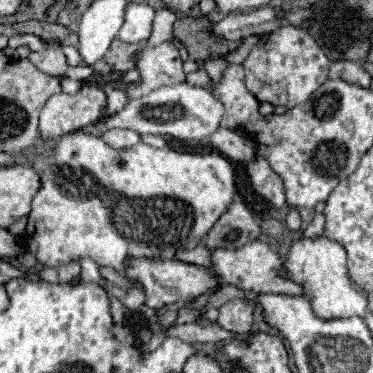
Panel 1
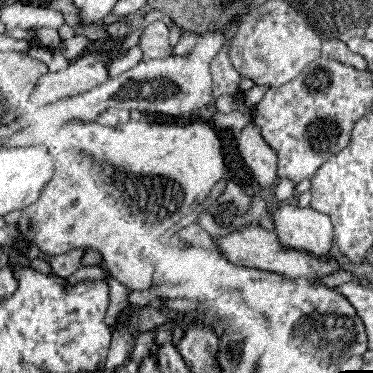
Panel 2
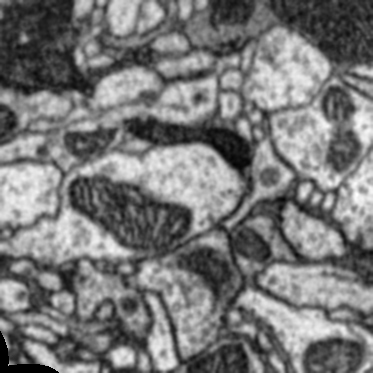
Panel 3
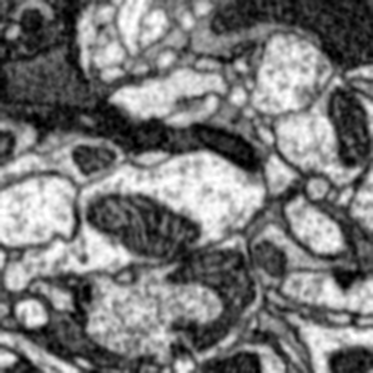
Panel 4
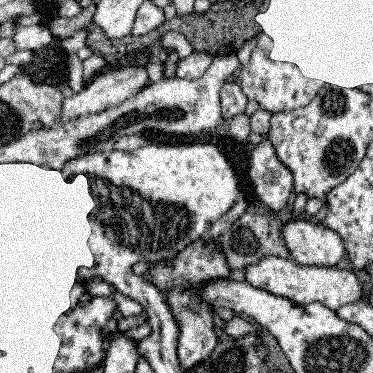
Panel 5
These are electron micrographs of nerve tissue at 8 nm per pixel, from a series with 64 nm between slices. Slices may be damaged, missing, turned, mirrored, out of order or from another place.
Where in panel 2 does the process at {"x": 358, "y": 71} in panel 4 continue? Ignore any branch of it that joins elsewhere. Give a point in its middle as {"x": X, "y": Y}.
{"x": 372, "y": 52}

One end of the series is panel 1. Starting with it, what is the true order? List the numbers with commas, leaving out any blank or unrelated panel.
1, 2, 5, 3, 4

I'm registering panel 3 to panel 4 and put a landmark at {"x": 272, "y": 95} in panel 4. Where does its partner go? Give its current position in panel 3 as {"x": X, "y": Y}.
{"x": 267, "y": 89}

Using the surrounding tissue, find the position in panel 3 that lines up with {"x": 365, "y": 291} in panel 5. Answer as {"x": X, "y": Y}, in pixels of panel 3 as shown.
{"x": 365, "y": 291}

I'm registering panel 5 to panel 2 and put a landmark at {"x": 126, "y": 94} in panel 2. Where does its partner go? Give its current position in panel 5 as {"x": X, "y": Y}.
{"x": 137, "y": 118}

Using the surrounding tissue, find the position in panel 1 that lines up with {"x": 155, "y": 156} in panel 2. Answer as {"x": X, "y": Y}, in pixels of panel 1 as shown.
{"x": 166, "y": 180}

